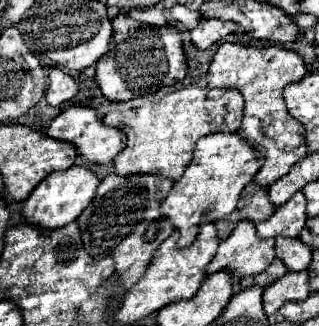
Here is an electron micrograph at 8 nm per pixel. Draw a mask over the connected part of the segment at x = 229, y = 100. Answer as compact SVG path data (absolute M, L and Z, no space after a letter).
M186 86L174 90L164 100L128 112L108 112L102 120L126 132L126 148L114 158L114 172L118 176L132 174L160 174L178 180L192 158L192 146L202 136L214 132L236 132L242 122L242 98L238 90L210 90Z

